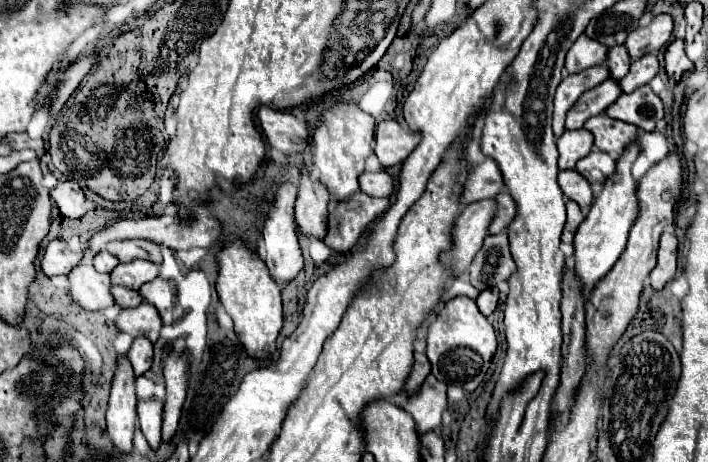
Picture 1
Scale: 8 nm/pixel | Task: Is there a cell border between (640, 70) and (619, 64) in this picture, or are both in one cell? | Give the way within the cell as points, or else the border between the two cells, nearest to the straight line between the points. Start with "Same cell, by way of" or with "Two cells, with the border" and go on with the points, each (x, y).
Two cells, with the border (619, 81), (621, 80), (621, 78), (624, 78), (629, 73), (632, 61)

